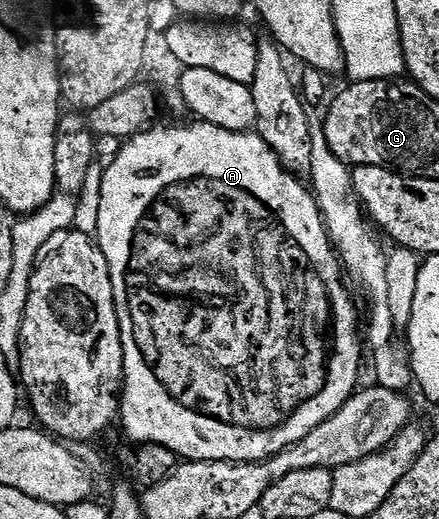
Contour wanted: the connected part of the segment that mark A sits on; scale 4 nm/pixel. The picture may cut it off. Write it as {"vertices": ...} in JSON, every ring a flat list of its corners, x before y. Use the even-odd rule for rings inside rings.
{"vertices":[[194,122,191,128,185,128,182,124,170,124,167,128,158,127,151,126,144,132,138,132,135,136,129,137,119,147,123,148,115,154,114,161,105,165,103,189,100,190,99,228,96,242,102,247,102,253,108,262,108,270,112,274,112,290,114,291,116,314,120,322,120,334,124,346,124,379,120,401,120,424,126,427,126,432,131,436,131,441,134,444,159,444,187,461,227,460,229,464,257,464,258,461,272,458,283,452,284,449,292,447,296,442,308,438,308,434,312,434,312,430,316,430,316,426,320,426,320,422,332,418,332,414,336,414,336,410,340,410,340,406,344,406,344,402,348,402,348,398,354,395,359,387,358,371,362,368,362,352,364,356,364,344,360,339,360,324,358,328,358,312,354,309,353,302,350,301,349,290,342,285,344,269,334,249,330,246,326,224,322,220,318,204,314,200,313,191,294,173,286,171,285,166,276,158,276,154,271,152,267,144,262,141,257,131,233,132,205,122]]}

